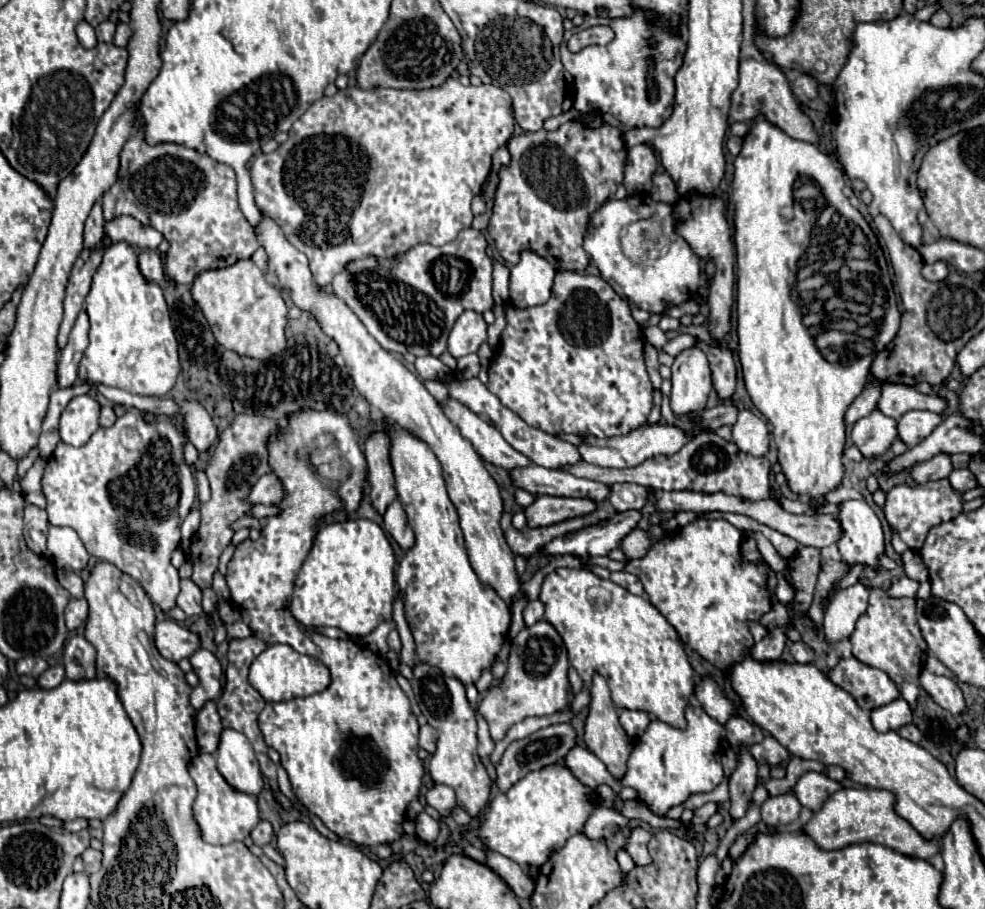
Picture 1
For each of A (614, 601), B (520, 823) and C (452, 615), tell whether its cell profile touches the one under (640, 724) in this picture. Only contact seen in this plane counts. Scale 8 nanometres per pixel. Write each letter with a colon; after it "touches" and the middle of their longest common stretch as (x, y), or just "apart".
A: touches (637, 709)
B: apart
C: apart

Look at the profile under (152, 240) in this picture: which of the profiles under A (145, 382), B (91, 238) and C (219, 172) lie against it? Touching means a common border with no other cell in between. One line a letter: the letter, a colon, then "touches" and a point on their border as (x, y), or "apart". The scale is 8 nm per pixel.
A: touches (127, 242)
B: touches (103, 229)
C: touches (138, 221)

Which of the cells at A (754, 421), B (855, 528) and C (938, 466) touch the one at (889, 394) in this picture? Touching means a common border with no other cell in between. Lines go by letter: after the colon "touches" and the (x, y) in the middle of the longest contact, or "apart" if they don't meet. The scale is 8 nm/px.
A: apart
B: apart
C: apart

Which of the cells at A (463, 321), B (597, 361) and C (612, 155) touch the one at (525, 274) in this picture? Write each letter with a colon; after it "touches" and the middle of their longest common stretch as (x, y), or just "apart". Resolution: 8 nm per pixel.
A: apart
B: touches (538, 304)
C: touches (538, 255)

